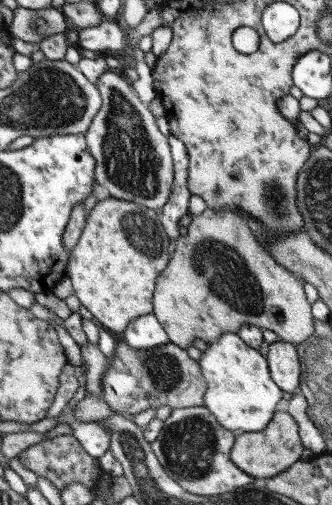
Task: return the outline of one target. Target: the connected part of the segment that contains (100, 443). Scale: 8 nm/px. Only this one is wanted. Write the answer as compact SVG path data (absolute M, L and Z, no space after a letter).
M69 421L71 423L71 431L73 437L81 443L81 447L85 449L85 453L93 459L99 459L111 443L111 431L107 425L103 423L77 423L77 421Z

